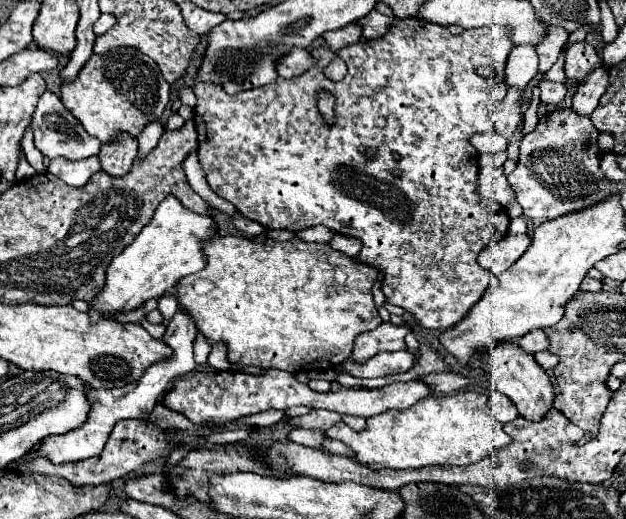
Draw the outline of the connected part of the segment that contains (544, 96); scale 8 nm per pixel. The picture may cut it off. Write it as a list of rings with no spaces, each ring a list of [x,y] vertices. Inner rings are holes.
[[[541,82],[539,88],[541,88],[541,104],[557,106],[567,94],[567,86],[559,82]]]

